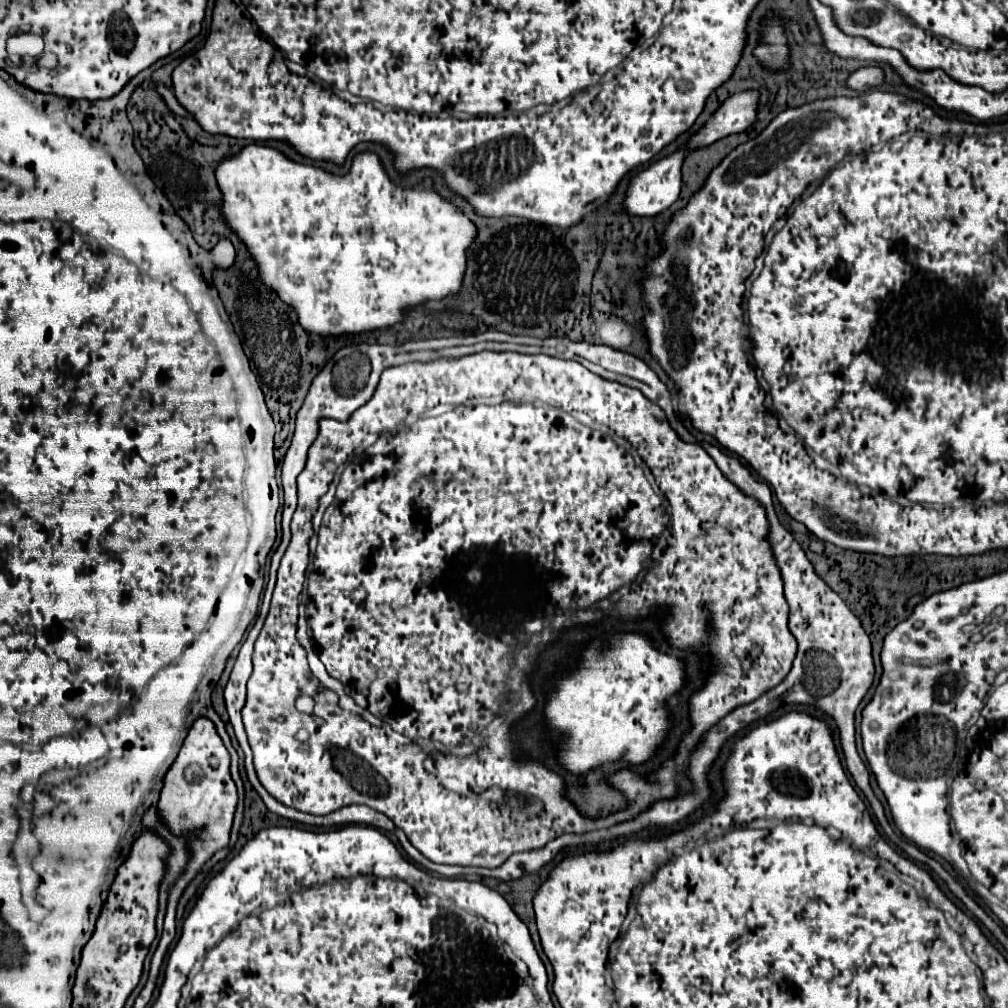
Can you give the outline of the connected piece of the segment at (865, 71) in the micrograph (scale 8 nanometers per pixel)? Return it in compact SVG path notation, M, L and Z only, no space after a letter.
M862 67L862 69L854 71L854 73L846 79L846 87L864 93L864 91L868 91L868 89L880 85L880 83L882 83L882 77L884 77L884 73L882 73L880 67Z

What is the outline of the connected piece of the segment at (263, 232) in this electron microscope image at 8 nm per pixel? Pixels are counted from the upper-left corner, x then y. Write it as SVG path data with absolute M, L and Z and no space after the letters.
M246 145L236 157L228 157L220 169L216 169L216 179L222 191L222 213L232 227L240 235L240 239L248 245L252 257L258 261L262 283L270 289L274 289L282 301L290 303L300 317L300 325L306 331L316 331L320 335L342 335L342 333L362 333L362 331L374 331L374 329L386 329L394 323L400 323L404 319L404 307L420 305L426 299L446 297L448 293L460 291L460 277L464 275L464 249L472 243L472 237L476 237L476 227L454 209L454 205L448 199L442 199L436 195L430 181L424 181L422 187L416 189L400 189L394 183L390 183L388 175L384 173L378 157L374 153L360 153L356 155L352 163L352 171L344 177L336 177L326 173L324 169L312 167L312 165L300 165L286 159L276 149L270 149L266 145Z

